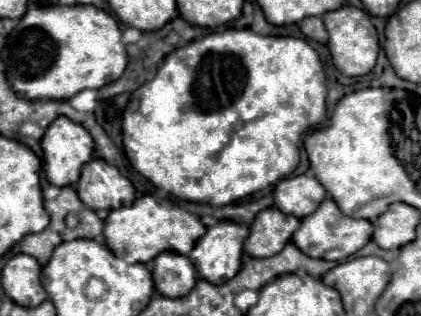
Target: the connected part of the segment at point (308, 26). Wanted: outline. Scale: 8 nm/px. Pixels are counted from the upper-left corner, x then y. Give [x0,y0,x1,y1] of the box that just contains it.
[299,16,327,44]

